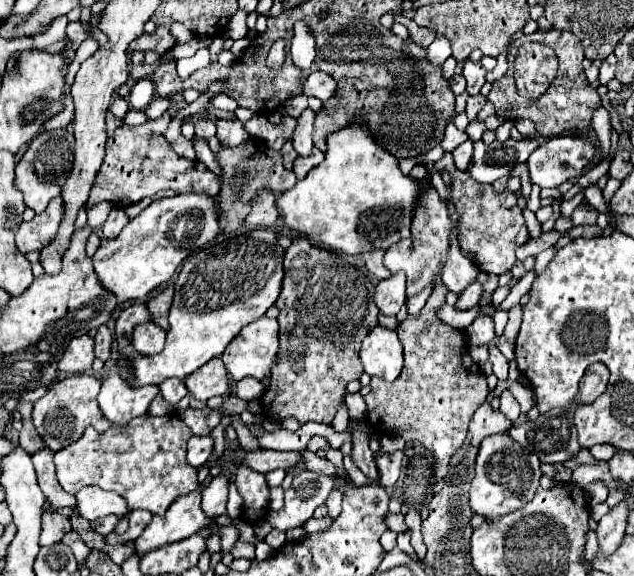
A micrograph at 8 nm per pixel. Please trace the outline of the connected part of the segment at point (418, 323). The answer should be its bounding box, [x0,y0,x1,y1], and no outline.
[364,284,488,478]

